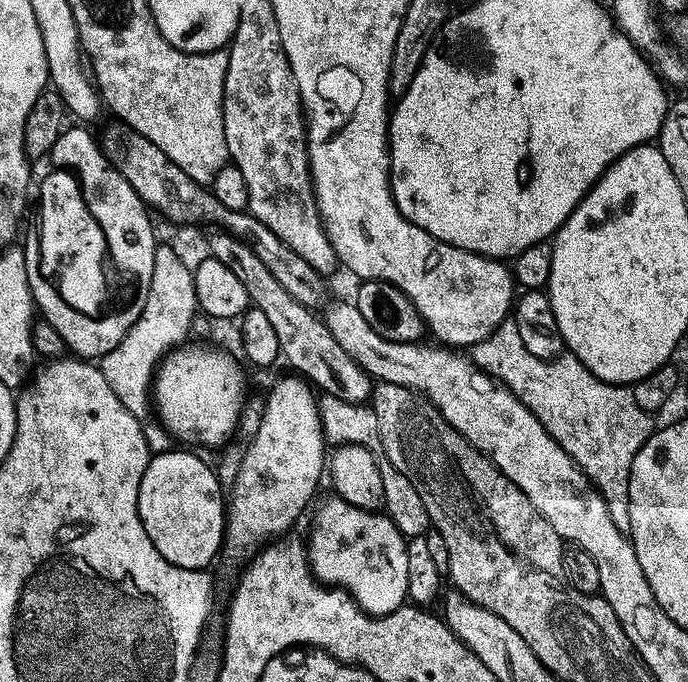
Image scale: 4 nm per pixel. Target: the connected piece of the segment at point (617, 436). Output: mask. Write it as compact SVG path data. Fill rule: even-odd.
M515 319L503 320L482 342L473 344L470 349L470 359L481 372L487 372L504 387L509 388L529 410L542 422L542 426L574 458L574 462L588 476L593 489L599 492L610 510L610 518L614 518L614 526L627 533L630 529L630 510L628 509L628 479L630 466L634 462L634 454L642 450L642 446L656 431L658 424L654 422L653 413L647 412L635 401L631 387L623 384L607 384L598 378L578 357L571 354L561 354L553 360L534 358L526 346L522 346L522 338L518 334Z

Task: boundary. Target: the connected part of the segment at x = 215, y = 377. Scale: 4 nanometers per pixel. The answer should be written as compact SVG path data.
M192 343L172 349L160 361L150 396L155 411L156 408L160 411L160 420L170 435L185 440L188 446L205 444L208 448L219 449L232 440L232 431L244 408L244 372L230 353Z

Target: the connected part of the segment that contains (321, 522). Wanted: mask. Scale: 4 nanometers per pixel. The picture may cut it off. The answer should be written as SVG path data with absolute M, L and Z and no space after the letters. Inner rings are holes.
M331 498L332 500L321 499L319 501L320 509L316 512L316 517L312 520L312 533L306 536L306 545L308 552L308 562L312 569L312 575L321 584L325 586L335 586L343 589L349 596L355 600L356 605L359 606L363 612L367 612L369 616L385 616L394 610L405 607L408 600L407 592L407 544L408 541L405 536L398 530L398 526L394 526L394 522L383 511L377 510L375 512L367 512L358 506L350 506L350 502L339 498Z

